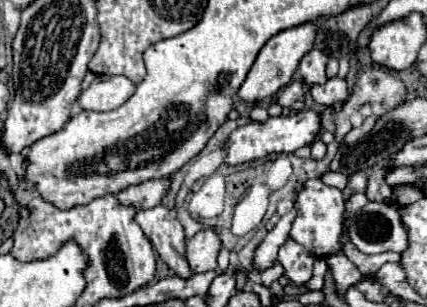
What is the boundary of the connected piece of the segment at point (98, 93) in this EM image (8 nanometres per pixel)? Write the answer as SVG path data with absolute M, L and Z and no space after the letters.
M96 76L90 88L78 96L78 104L82 110L106 112L122 106L134 90L134 82L126 76Z

